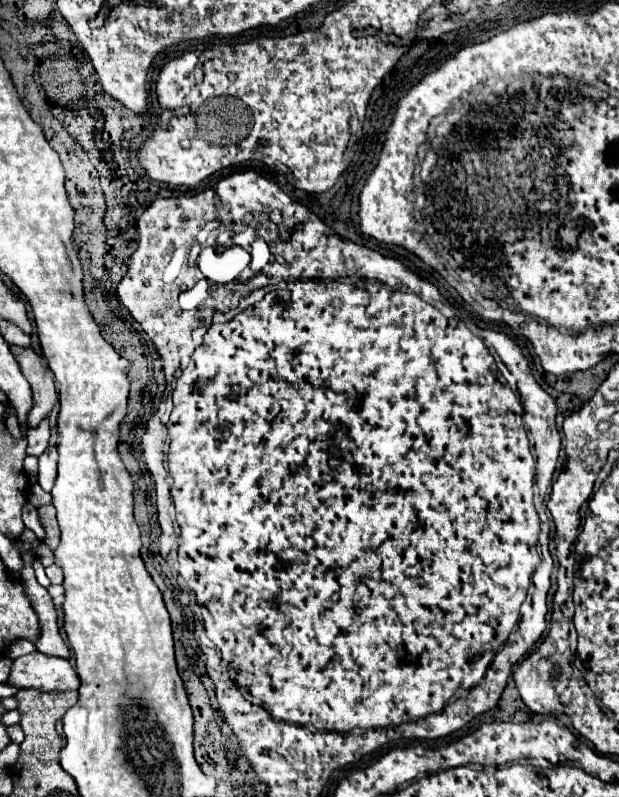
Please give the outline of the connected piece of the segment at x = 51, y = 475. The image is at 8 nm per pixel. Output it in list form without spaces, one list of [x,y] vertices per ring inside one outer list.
[[[45,451],[39,457],[39,479],[37,479],[37,483],[45,491],[51,491],[51,487],[55,483],[55,477],[57,477],[57,461],[55,461],[55,457],[49,451]]]

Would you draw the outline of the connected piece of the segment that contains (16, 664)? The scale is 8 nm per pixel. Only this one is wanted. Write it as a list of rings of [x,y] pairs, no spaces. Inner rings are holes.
[[[35,651],[13,661],[9,685],[37,691],[77,691],[79,677],[67,659]]]

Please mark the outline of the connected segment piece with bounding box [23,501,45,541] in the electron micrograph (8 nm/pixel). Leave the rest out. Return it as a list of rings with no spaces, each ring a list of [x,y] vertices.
[[[27,501],[27,503],[23,505],[23,521],[25,521],[25,527],[31,529],[39,541],[45,539],[45,529],[43,529],[43,525],[39,523],[39,517],[37,517],[37,507],[35,507],[31,501]]]

